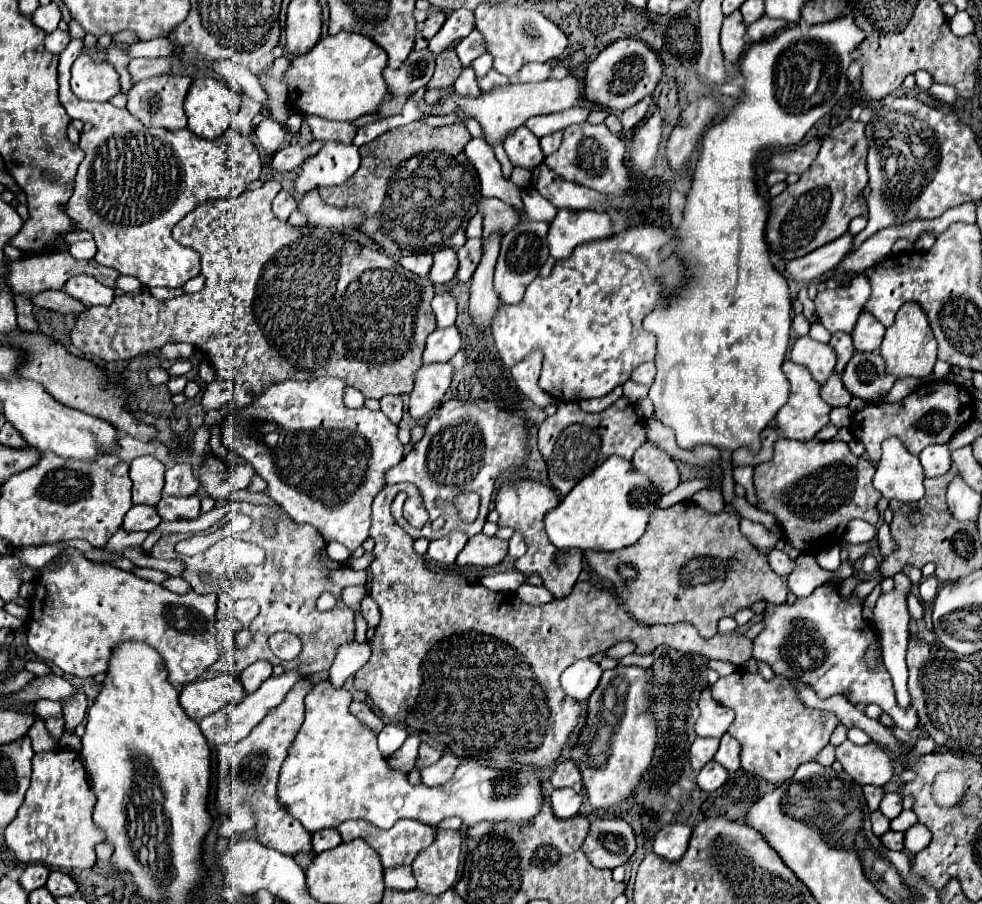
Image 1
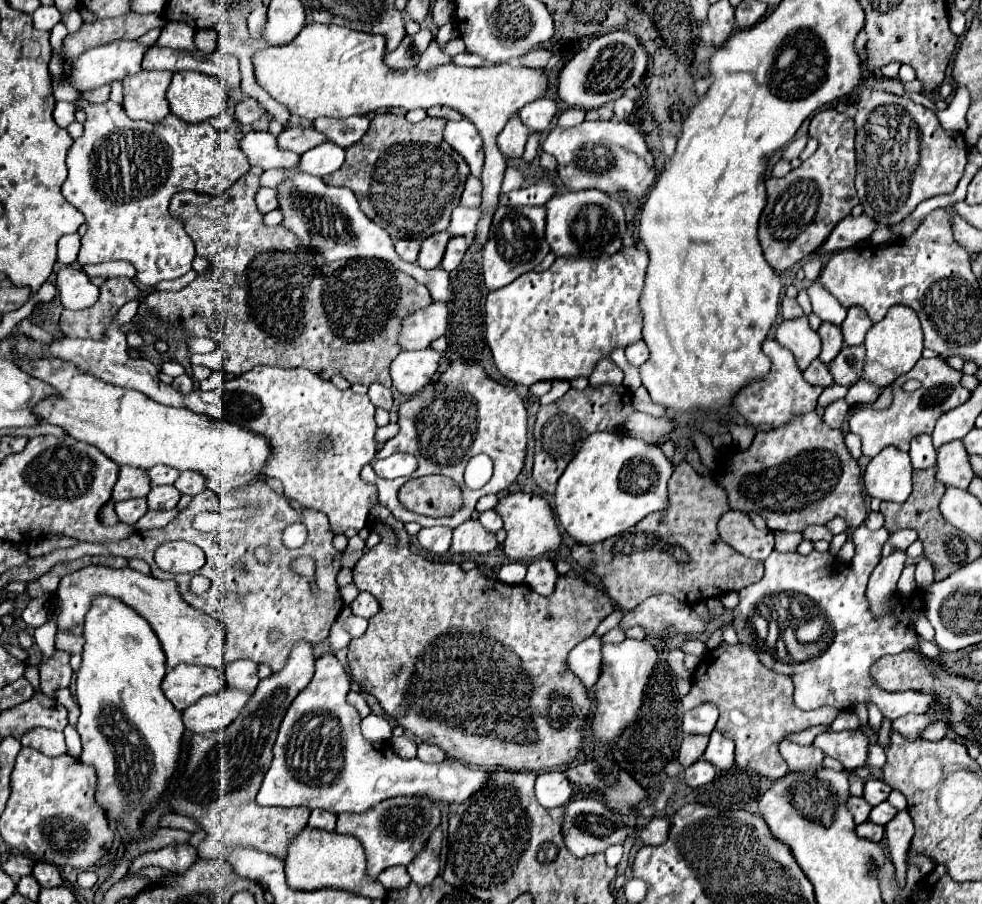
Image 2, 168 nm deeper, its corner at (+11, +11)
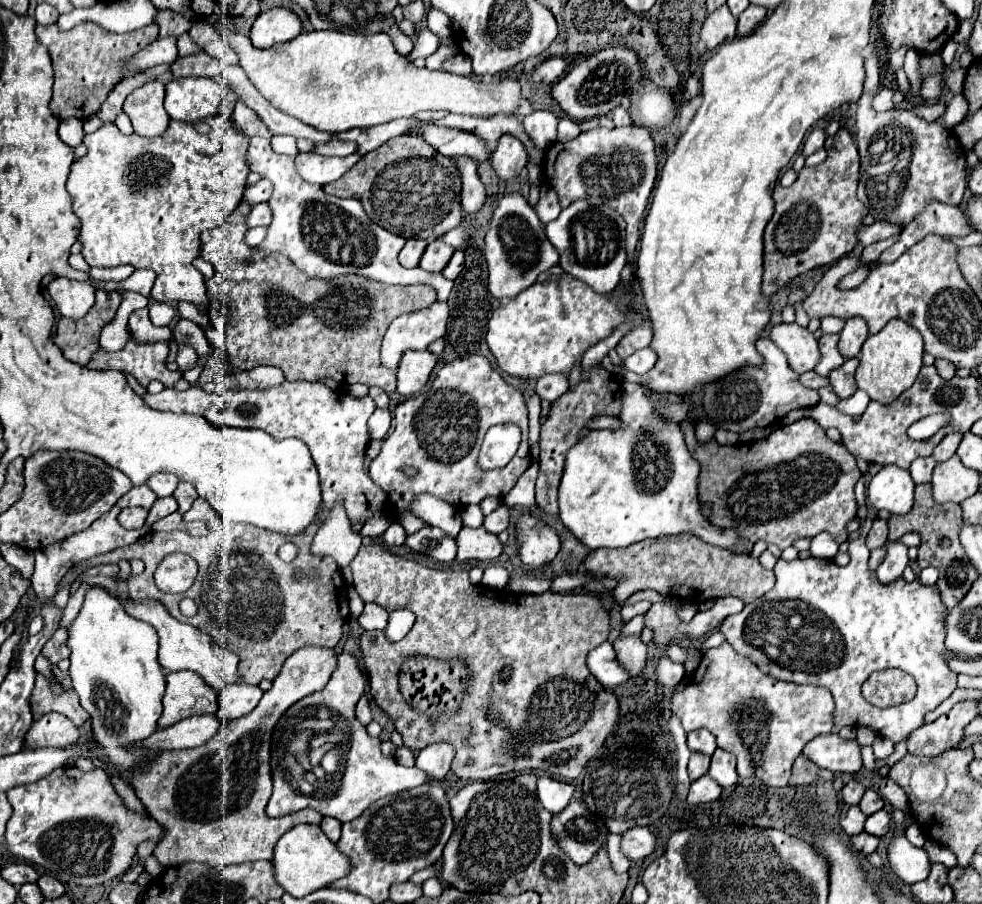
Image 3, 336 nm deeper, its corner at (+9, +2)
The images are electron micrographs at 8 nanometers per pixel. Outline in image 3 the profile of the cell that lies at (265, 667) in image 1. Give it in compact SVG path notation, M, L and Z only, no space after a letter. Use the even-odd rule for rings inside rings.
M237 680L233 686L227 686L223 694L219 694L219 712L217 716L221 722L231 722L235 718L241 718L249 714L261 700L263 690L259 686L249 686L241 680Z

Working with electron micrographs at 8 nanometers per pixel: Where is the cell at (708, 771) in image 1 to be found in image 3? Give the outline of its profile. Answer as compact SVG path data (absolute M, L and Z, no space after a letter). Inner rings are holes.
M703 774L701 778L691 782L687 802L689 804L705 804L705 802L717 800L719 794L721 794L721 786L717 782L713 782L713 778L709 778L709 774Z

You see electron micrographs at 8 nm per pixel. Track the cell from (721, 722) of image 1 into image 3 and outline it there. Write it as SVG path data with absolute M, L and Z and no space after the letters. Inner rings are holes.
M695 730L695 732L689 732L687 734L687 744L689 744L689 750L691 752L703 752L703 754L713 754L717 744L715 744L715 738L713 734L709 734L709 730Z

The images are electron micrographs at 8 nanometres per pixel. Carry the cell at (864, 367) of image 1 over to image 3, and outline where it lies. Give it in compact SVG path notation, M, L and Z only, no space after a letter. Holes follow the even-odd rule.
M849 358L843 362L843 366L839 366L837 370L831 370L829 380L831 380L831 386L835 388L839 398L849 398L857 390L857 384L855 384L857 366L859 366L859 360Z

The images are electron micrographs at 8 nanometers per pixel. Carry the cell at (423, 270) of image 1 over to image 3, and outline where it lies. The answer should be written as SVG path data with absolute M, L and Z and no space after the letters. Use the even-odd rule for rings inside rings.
M407 240L407 244L403 246L403 250L399 254L401 266L405 266L405 268L417 266L421 260L421 254L425 252L425 246L427 246L427 242L423 242L423 240Z

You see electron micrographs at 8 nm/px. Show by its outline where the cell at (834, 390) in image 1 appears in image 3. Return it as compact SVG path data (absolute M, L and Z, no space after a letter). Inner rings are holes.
M805 372L805 374L799 376L799 382L801 382L803 386L807 386L807 388L819 390L819 388L823 388L823 386L829 384L829 378L827 378L827 376L819 376L817 372Z

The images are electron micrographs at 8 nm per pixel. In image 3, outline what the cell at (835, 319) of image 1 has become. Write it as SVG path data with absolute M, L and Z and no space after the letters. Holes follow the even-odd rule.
M833 316L821 318L821 330L823 332L835 332L837 334L843 328L843 324L845 324L843 318L833 318Z

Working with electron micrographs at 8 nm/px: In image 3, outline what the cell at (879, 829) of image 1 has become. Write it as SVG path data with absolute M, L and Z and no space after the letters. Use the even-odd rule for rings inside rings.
M849 804L843 806L843 810L841 810L841 828L847 836L861 834L865 820L867 820L867 816L861 812L859 806L849 806Z

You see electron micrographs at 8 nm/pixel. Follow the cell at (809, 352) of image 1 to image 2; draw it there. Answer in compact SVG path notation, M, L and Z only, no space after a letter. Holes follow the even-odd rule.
M805 315L779 323L775 339L795 355L795 361L801 371L805 371L807 365L821 353L821 339L817 331L809 327Z

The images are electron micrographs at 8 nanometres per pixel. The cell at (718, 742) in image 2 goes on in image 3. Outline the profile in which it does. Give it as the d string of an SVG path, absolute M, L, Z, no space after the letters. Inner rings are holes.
M717 748L711 766L709 766L709 776L717 780L721 786L733 786L737 782L737 772L735 772L735 758L727 750Z

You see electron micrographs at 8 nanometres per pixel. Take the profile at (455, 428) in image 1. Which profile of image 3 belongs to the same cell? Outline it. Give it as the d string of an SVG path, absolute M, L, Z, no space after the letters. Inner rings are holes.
M475 354L469 358L457 358L439 370L429 388L397 406L395 430L383 440L379 456L369 466L369 476L389 494L389 510L397 518L411 512L411 502L423 492L439 496L459 510L469 504L479 504L489 494L505 498L531 462L527 426L529 418L523 396L491 368L487 358ZM505 422L515 422L521 428L521 446L507 466L485 474L477 466L481 438L487 428ZM403 466L413 466L419 474L411 480L401 472Z

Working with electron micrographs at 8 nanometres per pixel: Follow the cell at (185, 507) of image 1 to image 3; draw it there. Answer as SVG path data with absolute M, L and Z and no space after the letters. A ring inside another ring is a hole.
M167 496L167 498L157 498L155 504L151 506L149 510L149 516L147 516L147 524L155 524L157 520L173 514L177 510L177 500L173 496Z

